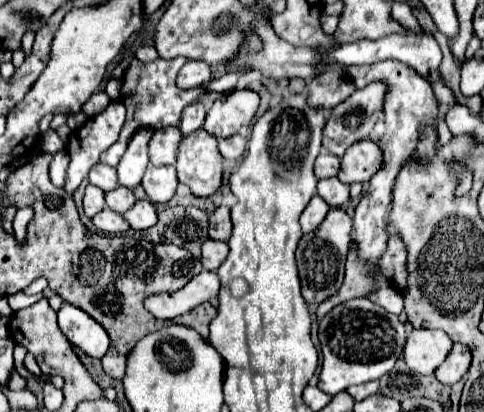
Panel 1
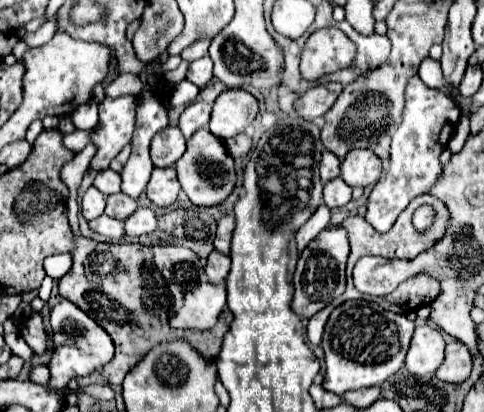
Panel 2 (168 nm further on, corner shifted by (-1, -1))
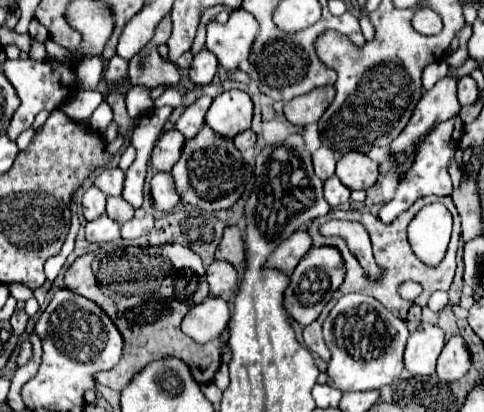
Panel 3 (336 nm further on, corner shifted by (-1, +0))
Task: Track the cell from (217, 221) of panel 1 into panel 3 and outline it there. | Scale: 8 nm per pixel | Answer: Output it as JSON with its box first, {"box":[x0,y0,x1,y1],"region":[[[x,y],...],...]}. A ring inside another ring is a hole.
{"box":[216,225,244,267],"region":[[[226,225],[222,241],[216,249],[216,259],[226,259],[234,267],[240,267],[244,263],[244,243],[242,233],[236,225]]]}

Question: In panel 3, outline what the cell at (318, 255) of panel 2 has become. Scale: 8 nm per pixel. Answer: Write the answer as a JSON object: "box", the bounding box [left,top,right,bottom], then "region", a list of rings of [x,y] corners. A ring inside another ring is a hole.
{"box":[284,247,346,325],"region":[[[312,247],[296,265],[290,277],[290,285],[284,293],[284,307],[288,309],[292,319],[296,319],[300,325],[308,325],[316,321],[324,305],[332,299],[334,291],[342,285],[344,275],[346,275],[344,261],[336,247]]]}

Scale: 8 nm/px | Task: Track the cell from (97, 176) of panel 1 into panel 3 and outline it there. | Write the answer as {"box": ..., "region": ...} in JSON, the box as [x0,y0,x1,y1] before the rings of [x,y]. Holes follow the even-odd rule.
{"box":[94,167,124,195],"region":[[[106,167],[94,179],[94,185],[98,189],[102,189],[102,193],[106,193],[106,195],[120,195],[122,183],[124,183],[124,173],[118,167]]]}

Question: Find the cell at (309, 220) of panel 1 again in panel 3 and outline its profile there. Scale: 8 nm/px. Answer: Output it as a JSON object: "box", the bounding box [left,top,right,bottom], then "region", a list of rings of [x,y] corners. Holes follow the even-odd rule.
{"box":[266,229,312,275],"region":[[[300,229],[276,247],[276,251],[270,255],[266,267],[278,267],[280,271],[286,271],[288,275],[292,275],[294,267],[298,265],[302,255],[306,255],[310,251],[310,247],[312,247],[310,233],[306,229]]]}

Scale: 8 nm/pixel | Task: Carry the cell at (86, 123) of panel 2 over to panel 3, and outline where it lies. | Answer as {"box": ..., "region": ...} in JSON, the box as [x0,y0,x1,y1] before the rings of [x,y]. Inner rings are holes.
{"box":[62,89,102,121],"region":[[[76,89],[76,93],[70,97],[68,103],[62,105],[62,111],[76,121],[90,119],[94,109],[102,103],[102,95],[98,91],[88,91],[88,89]]]}

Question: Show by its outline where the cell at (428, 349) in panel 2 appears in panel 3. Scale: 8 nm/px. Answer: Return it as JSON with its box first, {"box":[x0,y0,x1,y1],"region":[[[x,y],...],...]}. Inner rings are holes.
{"box":[404,323,444,375],"region":[[[420,323],[412,331],[404,351],[406,369],[412,375],[432,375],[442,347],[444,347],[442,329],[430,323]]]}

